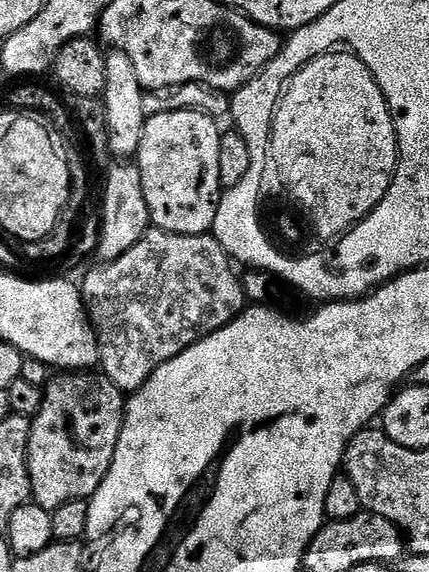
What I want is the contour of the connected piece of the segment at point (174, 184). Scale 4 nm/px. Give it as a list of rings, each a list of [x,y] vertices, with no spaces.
[[[195,109],[169,110],[145,118],[135,164],[143,179],[149,219],[156,228],[179,235],[199,235],[212,230],[223,192],[219,179],[222,132],[216,120]]]

